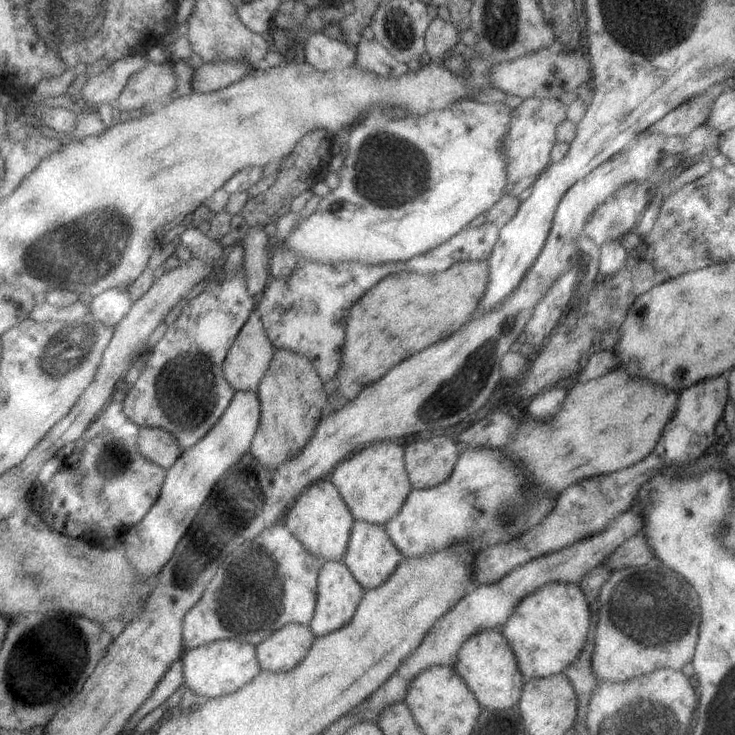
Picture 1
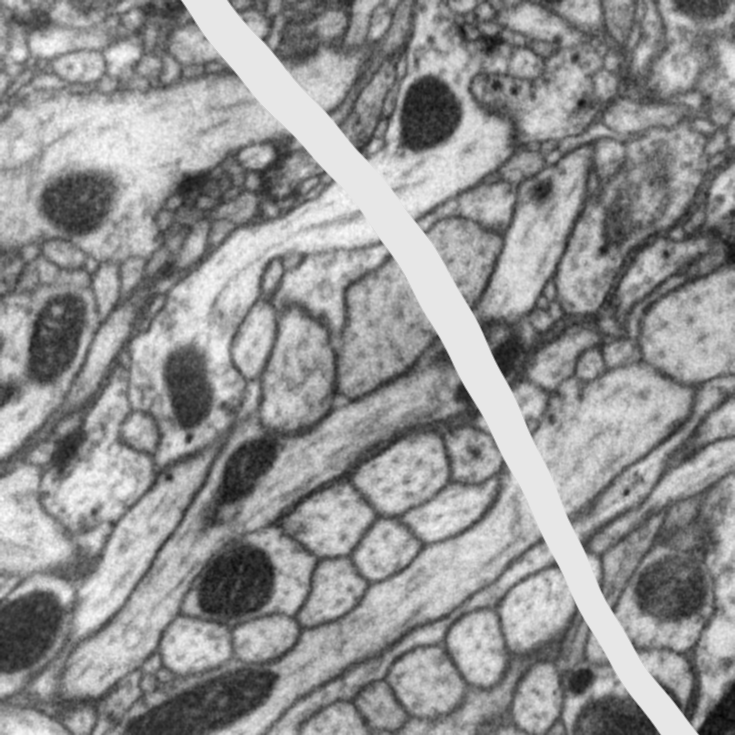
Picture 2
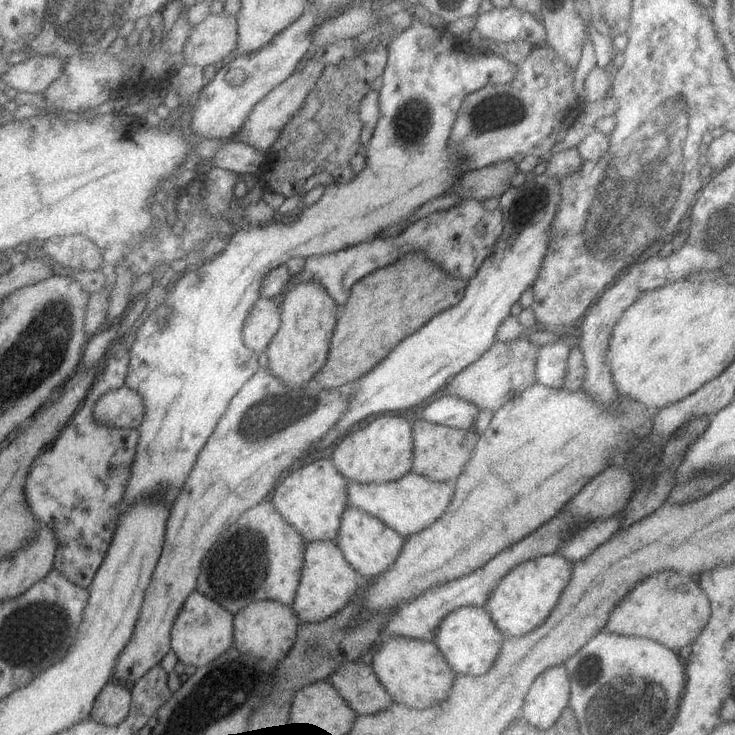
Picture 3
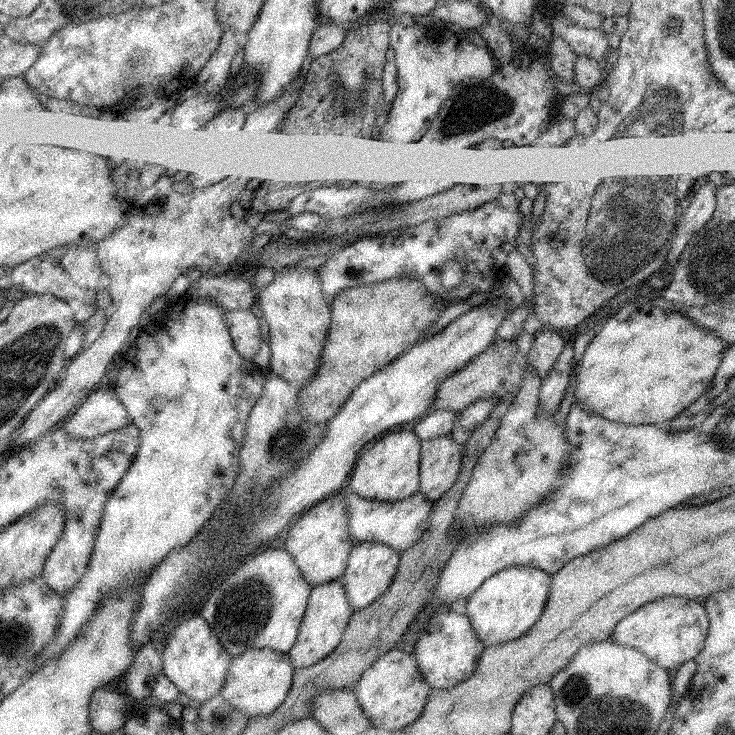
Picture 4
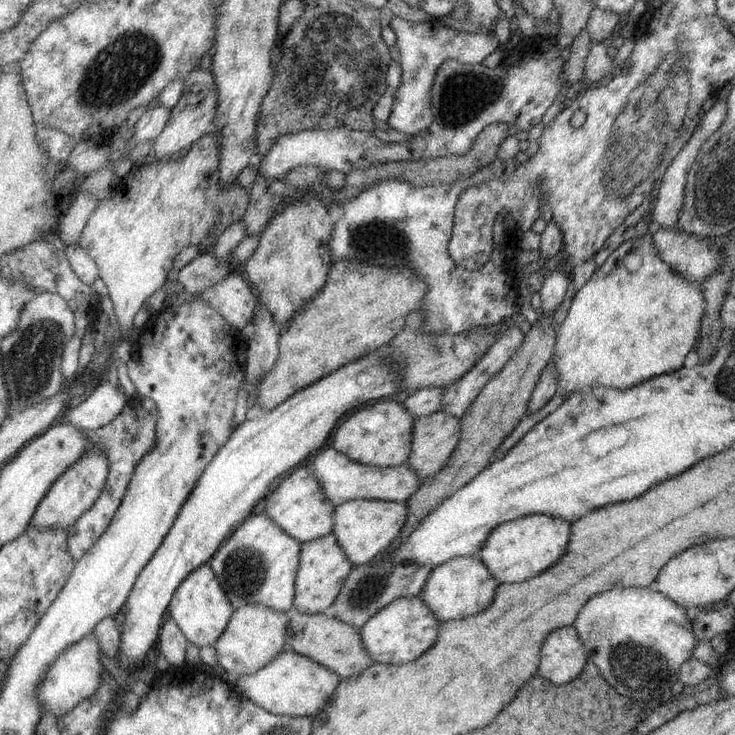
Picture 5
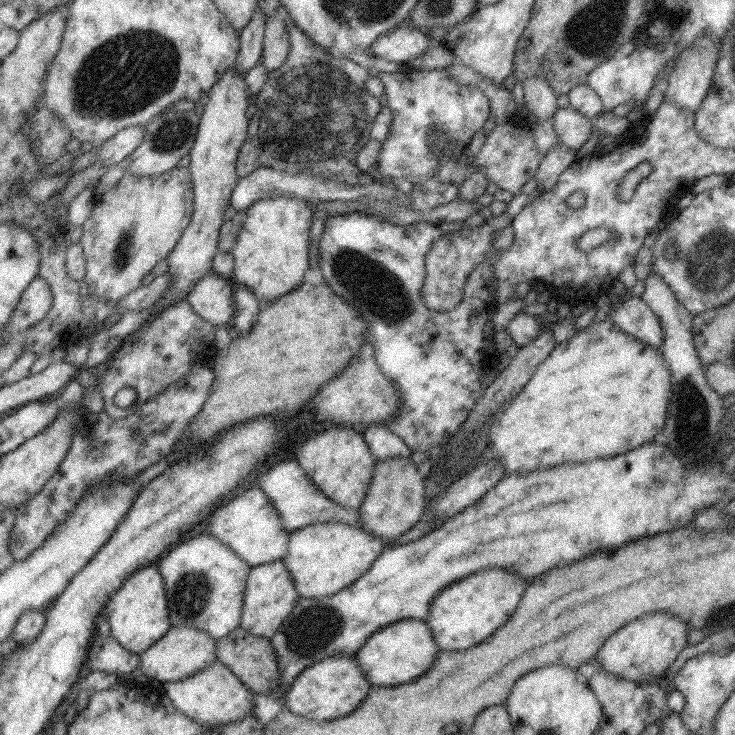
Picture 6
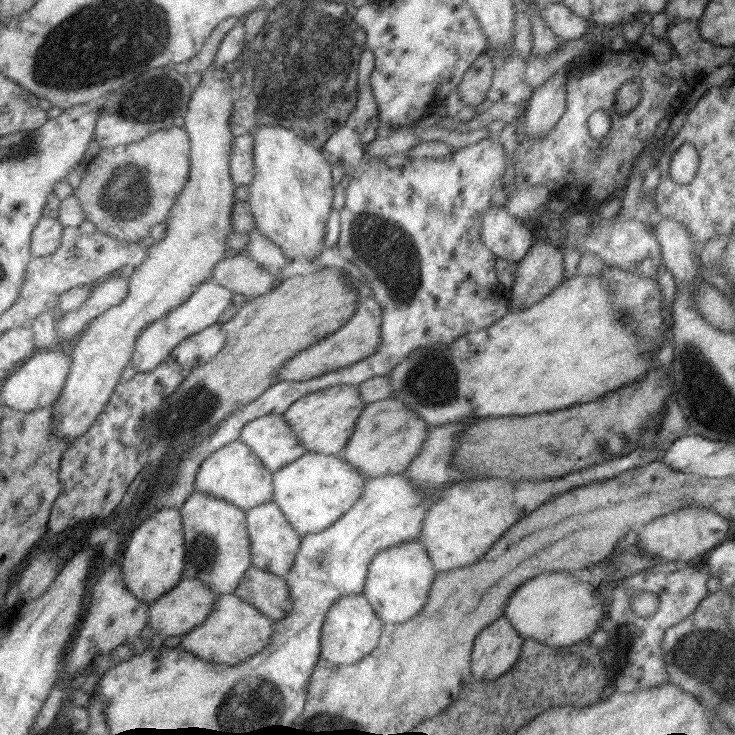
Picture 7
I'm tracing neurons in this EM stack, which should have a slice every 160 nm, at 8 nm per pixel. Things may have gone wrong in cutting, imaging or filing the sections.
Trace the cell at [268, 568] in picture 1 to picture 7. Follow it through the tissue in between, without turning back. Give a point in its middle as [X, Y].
[215, 540]

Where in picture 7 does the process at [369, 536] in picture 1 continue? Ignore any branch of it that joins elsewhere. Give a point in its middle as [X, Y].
[316, 488]

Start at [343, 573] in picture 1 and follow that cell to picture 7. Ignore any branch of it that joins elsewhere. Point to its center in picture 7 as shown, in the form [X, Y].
[272, 540]

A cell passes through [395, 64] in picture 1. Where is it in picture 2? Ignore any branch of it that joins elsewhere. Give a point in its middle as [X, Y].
[436, 142]

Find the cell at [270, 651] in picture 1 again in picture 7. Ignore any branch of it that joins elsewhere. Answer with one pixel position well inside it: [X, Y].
[184, 606]

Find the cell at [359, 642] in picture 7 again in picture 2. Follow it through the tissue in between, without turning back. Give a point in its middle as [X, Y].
[425, 681]

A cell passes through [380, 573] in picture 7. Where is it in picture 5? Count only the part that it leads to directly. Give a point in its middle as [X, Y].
[459, 588]

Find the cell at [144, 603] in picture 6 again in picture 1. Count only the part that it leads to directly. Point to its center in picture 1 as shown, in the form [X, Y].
[217, 668]

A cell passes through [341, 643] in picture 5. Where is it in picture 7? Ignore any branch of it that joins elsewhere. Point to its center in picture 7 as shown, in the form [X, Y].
[266, 593]

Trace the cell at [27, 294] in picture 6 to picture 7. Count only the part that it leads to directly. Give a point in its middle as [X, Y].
[47, 234]

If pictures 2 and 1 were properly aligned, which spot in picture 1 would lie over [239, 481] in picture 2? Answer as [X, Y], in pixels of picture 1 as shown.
[232, 490]

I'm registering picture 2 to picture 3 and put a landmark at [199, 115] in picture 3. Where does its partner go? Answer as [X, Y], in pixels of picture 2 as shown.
[199, 112]

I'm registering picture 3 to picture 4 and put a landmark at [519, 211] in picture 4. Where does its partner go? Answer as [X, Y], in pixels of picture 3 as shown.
[519, 196]

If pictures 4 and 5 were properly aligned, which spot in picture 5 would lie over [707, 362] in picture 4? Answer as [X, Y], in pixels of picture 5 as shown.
[705, 301]

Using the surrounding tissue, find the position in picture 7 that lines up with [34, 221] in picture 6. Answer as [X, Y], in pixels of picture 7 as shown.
[22, 172]

